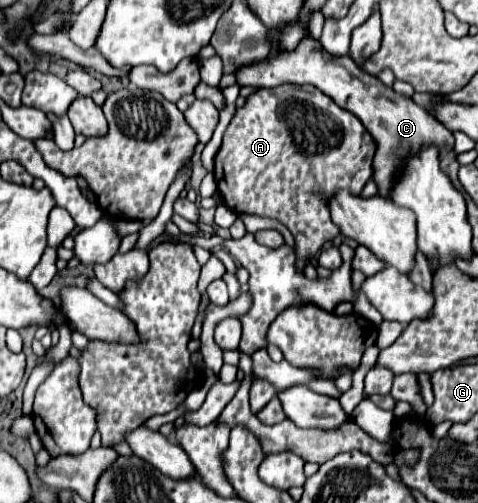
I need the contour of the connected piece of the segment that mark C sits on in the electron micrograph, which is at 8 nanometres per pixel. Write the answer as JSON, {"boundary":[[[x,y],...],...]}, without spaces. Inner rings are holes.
{"boundary":[[[306,29],[306,37],[300,41],[296,51],[278,53],[278,57],[266,57],[262,61],[254,61],[254,65],[244,65],[234,73],[238,77],[238,85],[252,85],[252,87],[278,87],[282,83],[296,83],[304,85],[310,83],[318,87],[322,93],[330,95],[342,109],[354,113],[368,133],[376,141],[376,155],[374,155],[374,183],[378,185],[378,195],[390,197],[396,177],[402,175],[406,161],[414,157],[422,147],[438,145],[440,151],[440,167],[460,167],[454,153],[454,137],[450,129],[438,125],[434,117],[422,107],[418,107],[410,97],[402,97],[396,91],[384,87],[378,77],[372,77],[354,65],[350,57],[330,57],[318,41]]]}

